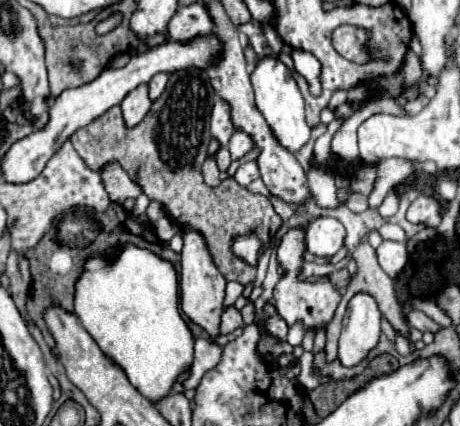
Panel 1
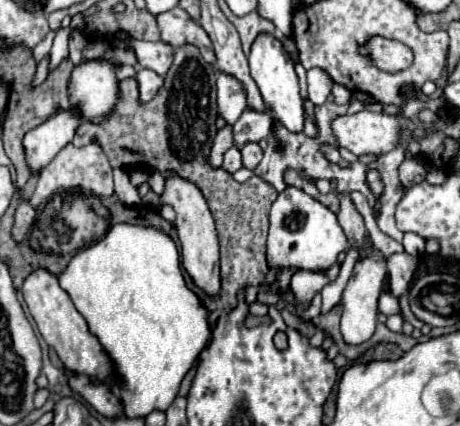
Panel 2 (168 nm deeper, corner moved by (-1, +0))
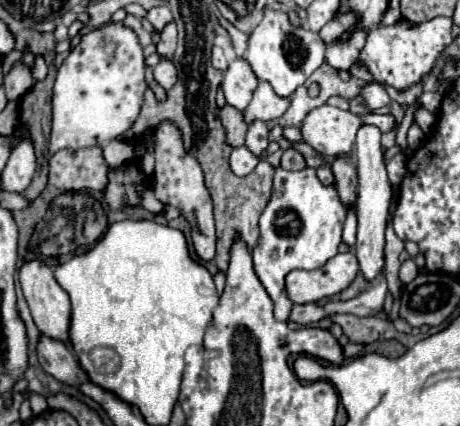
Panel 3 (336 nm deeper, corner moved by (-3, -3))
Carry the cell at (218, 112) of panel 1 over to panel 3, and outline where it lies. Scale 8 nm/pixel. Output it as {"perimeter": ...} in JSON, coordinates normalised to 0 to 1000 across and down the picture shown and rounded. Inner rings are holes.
{"perimeter":[[[515,136],[498,150],[485,183],[485,216],[502,249],[533,258],[546,239],[550,211],[559,207],[559,178],[537,141]]]}

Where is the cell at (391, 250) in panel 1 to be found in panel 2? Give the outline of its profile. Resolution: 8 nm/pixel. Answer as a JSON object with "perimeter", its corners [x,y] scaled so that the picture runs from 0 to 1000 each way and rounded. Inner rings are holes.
{"perimeter":[[[876,589],[876,594],[854,594],[854,599],[837,603],[837,617],[841,617],[841,641],[846,641],[850,688],[859,697],[885,692],[889,688],[889,660],[907,631],[907,608]]]}

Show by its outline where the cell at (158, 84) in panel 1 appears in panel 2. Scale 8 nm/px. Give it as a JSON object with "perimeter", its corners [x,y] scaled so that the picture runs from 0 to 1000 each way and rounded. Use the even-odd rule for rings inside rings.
{"perimeter":[[[285,92],[276,115],[285,115],[293,124],[298,148],[302,148],[307,162],[328,162],[350,181],[363,176],[372,148],[376,148],[376,110],[359,106],[354,96],[324,101],[324,96]]]}

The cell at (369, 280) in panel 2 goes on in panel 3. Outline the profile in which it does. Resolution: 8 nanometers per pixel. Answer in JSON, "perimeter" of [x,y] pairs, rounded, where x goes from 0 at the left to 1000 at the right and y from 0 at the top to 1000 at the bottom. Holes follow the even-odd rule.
{"perimeter":[[[789,291],[776,305],[772,329],[772,371],[776,371],[776,573],[772,601],[780,610],[780,629],[798,657],[815,657],[833,638],[837,610],[837,531],[846,507],[846,474],[850,474],[850,432],[841,423],[841,399],[833,380],[833,347],[828,347],[828,305],[807,291]]]}

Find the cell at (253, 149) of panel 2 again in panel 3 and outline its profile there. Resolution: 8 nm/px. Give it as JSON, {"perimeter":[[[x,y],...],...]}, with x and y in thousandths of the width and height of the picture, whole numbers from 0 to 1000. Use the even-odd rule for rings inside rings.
{"perimeter":[[[554,282],[554,286],[541,296],[537,324],[533,324],[533,343],[537,343],[554,366],[563,366],[563,362],[585,343],[585,291],[580,291],[580,286],[567,286],[567,282]]]}

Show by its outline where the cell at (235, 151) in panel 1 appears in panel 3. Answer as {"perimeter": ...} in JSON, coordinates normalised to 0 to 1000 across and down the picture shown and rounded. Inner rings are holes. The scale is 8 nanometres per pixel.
{"perimeter":[[[563,192],[554,221],[550,221],[550,235],[546,244],[533,254],[533,272],[537,272],[537,286],[546,291],[550,282],[602,282],[620,268],[620,258],[628,254],[633,244],[633,230],[611,230],[593,216],[589,197],[580,192]]]}

